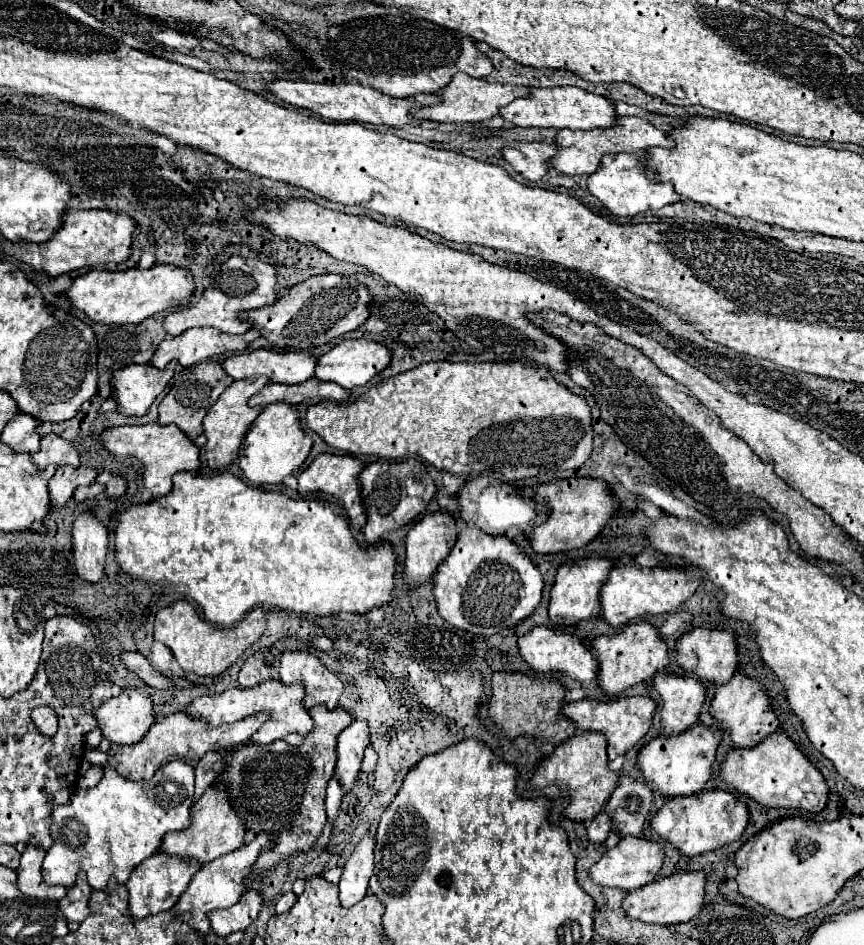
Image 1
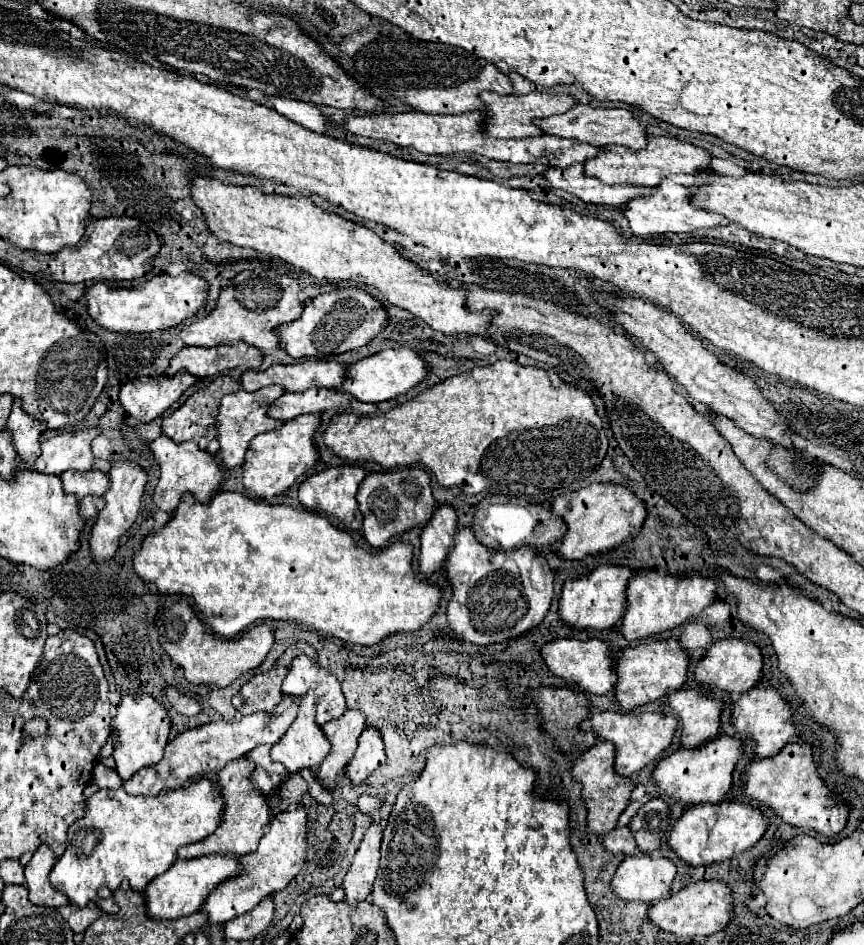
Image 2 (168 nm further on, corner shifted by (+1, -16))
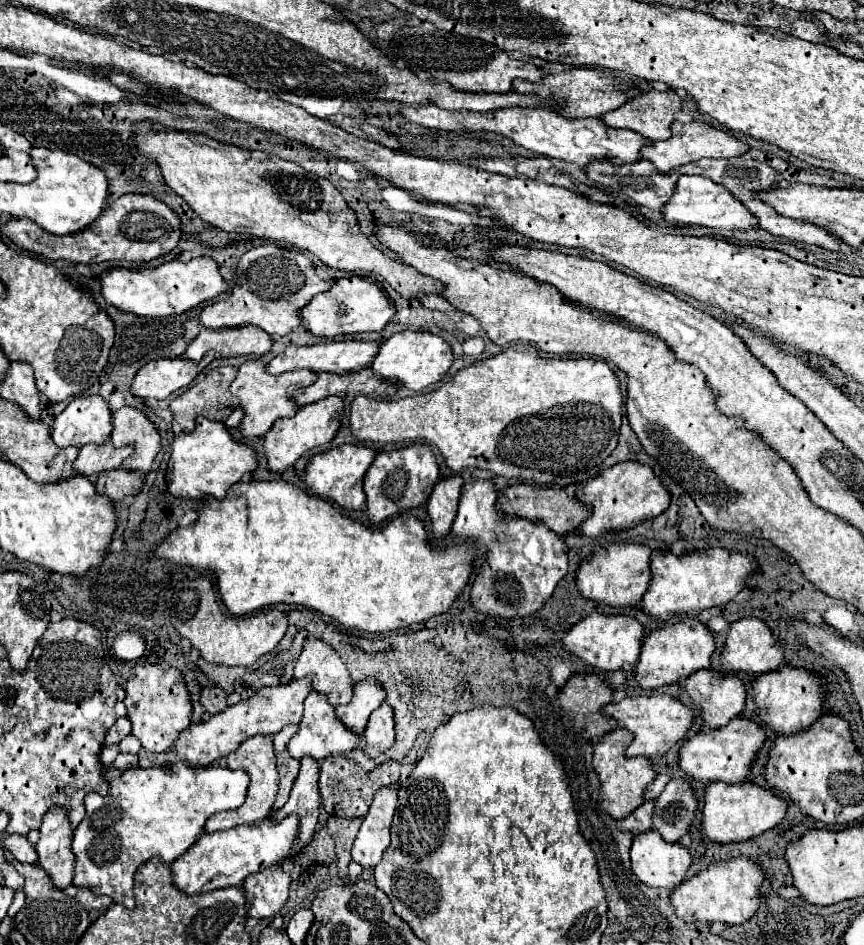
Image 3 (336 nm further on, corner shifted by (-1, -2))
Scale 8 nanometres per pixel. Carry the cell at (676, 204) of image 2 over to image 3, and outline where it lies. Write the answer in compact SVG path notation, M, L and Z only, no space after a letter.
M680 176L674 196L662 210L668 222L674 220L678 224L698 224L726 230L758 228L758 218L738 198L734 198L728 190L724 190L722 184L716 184L704 176Z

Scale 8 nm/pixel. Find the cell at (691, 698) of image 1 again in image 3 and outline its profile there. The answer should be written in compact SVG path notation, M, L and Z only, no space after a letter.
M698 670L686 680L684 688L702 710L708 728L722 728L744 710L746 688L738 674Z

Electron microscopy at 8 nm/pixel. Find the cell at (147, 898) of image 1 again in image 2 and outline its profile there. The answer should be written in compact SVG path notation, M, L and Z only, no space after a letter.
M226 854L226 856L202 856L194 860L176 860L162 876L156 876L144 890L146 898L146 914L152 920L178 920L182 916L194 914L200 904L206 900L212 888L216 884L224 882L230 876L236 876L240 872L238 856Z

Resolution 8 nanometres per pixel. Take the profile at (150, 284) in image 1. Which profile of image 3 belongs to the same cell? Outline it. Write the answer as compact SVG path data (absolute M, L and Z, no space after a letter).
M200 256L190 262L172 260L162 266L146 270L116 268L104 272L100 280L102 280L102 294L112 306L136 316L152 316L152 318L182 314L186 310L196 308L200 302L222 296L228 290L228 284L218 272L218 264L214 264L214 260L208 256Z

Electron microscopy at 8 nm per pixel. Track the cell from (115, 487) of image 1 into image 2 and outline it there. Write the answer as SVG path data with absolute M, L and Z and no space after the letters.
M116 462L110 470L110 488L106 490L106 494L102 496L106 500L106 506L98 512L96 524L90 530L90 538L88 538L88 548L90 548L90 556L94 562L104 562L108 558L114 556L120 538L126 534L126 530L134 524L138 510L140 510L140 498L144 492L144 484L146 484L148 476L146 472L130 462Z

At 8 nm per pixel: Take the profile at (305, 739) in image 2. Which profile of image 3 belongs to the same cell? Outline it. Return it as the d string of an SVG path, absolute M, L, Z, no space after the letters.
M310 692L310 696L304 702L304 716L302 716L302 722L300 722L300 730L298 730L296 736L292 736L292 740L288 744L288 752L294 758L302 758L302 756L310 754L316 760L324 760L326 756L334 756L334 754L356 750L360 746L362 738L364 738L362 734L354 734L352 730L348 730L340 722L340 718L336 716L334 708L328 704L324 694Z

